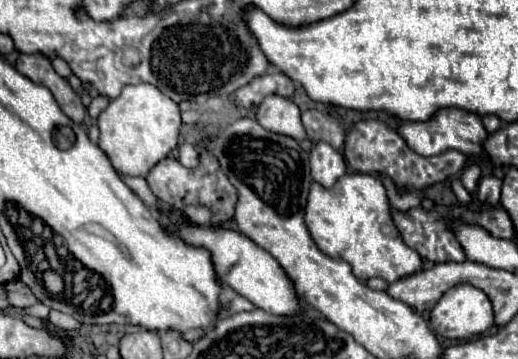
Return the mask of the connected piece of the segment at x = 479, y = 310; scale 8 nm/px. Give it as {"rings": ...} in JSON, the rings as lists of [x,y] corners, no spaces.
{"rings":[[[459,284],[459,286],[453,286],[449,288],[443,298],[435,304],[435,308],[431,310],[431,326],[445,338],[461,338],[461,340],[467,340],[467,338],[473,338],[481,332],[487,332],[493,324],[493,304],[489,300],[489,296],[471,286],[471,284]]]}

